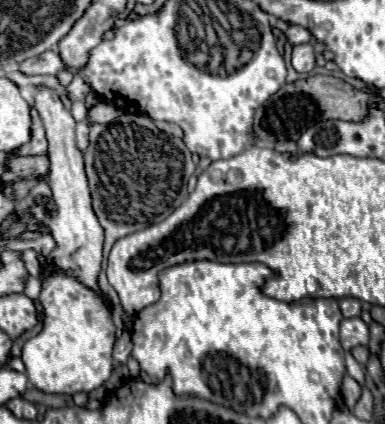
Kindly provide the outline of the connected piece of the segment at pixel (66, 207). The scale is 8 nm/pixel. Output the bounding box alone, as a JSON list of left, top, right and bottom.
[32,86,104,290]

